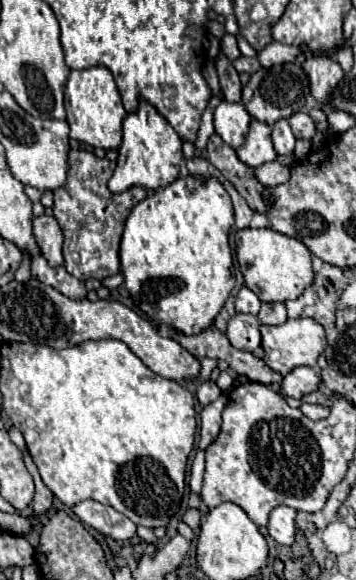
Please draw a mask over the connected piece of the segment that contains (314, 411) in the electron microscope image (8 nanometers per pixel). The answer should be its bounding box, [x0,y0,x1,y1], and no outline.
[301,404,329,420]

